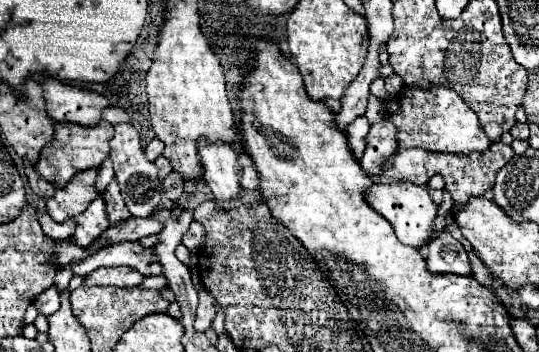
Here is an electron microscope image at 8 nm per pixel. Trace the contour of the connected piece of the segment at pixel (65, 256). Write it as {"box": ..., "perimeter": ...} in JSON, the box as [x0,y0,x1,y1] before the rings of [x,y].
{"box":[57,243,101,265],"perimeter":[[[63,243],[61,249],[59,249],[59,253],[57,253],[59,265],[67,265],[67,263],[71,263],[73,259],[85,259],[85,255],[97,251],[99,247],[101,247],[99,243],[97,243],[97,245],[91,245],[89,249],[81,249],[81,247],[77,247],[77,245],[67,245],[67,243]]]}

